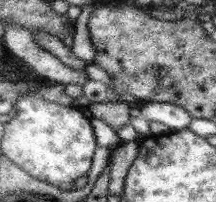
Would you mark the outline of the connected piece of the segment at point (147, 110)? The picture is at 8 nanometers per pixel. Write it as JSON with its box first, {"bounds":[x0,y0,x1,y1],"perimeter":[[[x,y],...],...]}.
{"bounds":[139,102,191,131],"perimeter":[[[144,102],[139,104],[140,117],[165,125],[171,131],[187,128],[191,118],[187,111],[172,103]]]}

